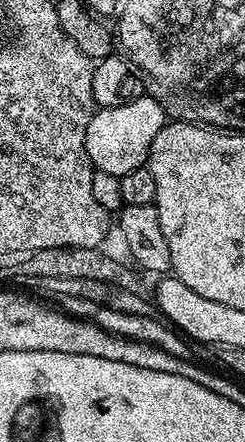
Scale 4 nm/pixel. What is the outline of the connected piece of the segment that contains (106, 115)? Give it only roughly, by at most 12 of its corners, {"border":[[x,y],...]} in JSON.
{"border":[[146,94],[99,108],[85,130],[92,169],[144,167],[168,120]]}

